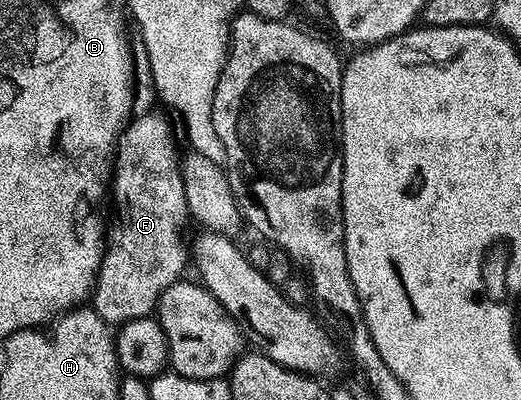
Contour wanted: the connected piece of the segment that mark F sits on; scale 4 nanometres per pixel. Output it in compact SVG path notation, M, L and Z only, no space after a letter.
M146 113L143 117L135 116L122 130L122 136L119 138L116 146L116 160L112 170L112 201L114 197L114 225L109 226L106 247L102 255L102 263L98 266L98 280L95 281L92 290L92 308L98 312L106 324L111 327L120 327L126 321L149 317L158 308L158 300L164 295L164 291L175 281L183 276L182 273L188 269L188 241L182 238L182 228L188 222L188 203L184 199L184 179L182 178L182 163L178 145L174 142L174 129L170 126L170 121L162 113Z

